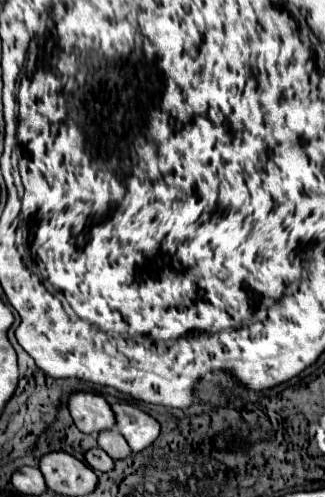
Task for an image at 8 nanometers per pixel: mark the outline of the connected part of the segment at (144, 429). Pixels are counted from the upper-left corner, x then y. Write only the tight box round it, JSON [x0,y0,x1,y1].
[112,403,160,451]

